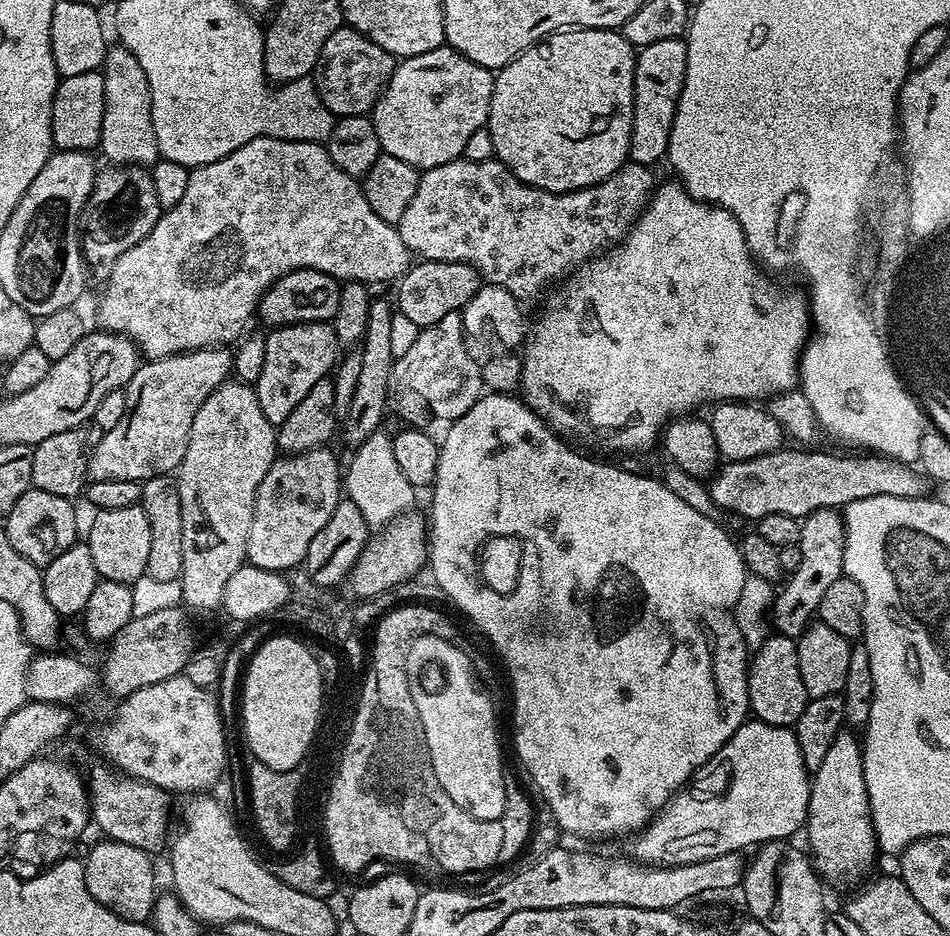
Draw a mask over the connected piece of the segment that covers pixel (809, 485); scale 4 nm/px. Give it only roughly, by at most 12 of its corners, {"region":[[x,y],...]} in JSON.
{"region":[[788,447],[725,463],[725,513],[803,518],[925,495],[912,464]]}

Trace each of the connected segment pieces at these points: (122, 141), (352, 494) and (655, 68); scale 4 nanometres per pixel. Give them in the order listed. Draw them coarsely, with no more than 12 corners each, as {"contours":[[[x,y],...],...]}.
{"contours":[[[122,46],[103,74],[99,151],[117,164],[159,159],[145,71]],[[377,430],[355,447],[345,493],[372,528],[415,505]],[[683,39],[636,53],[628,160],[656,166],[686,78]]]}

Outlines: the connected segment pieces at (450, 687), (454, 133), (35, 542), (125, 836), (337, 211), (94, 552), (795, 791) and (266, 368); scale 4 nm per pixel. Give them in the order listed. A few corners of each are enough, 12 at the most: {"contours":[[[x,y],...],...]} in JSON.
{"contours":[[[420,636],[409,669],[444,667],[415,693],[442,790],[474,818],[508,799],[492,700],[461,645]],[[447,46],[403,57],[370,113],[381,153],[461,159],[494,76]],[[29,488],[2,524],[43,566],[78,540],[67,496]],[[111,763],[86,772],[91,823],[156,854],[169,793]],[[323,143],[189,171],[96,320],[157,360],[228,346],[299,268],[412,253]],[[139,504],[99,510],[86,543],[102,580],[148,571],[150,522]],[[749,718],[631,837],[673,868],[788,840],[810,773]],[[331,323],[264,336],[256,397],[279,426],[337,367]]]}

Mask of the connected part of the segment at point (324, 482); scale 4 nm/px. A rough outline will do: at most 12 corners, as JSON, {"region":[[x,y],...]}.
{"region":[[330,449],[266,470],[247,563],[303,565],[342,498]]}

